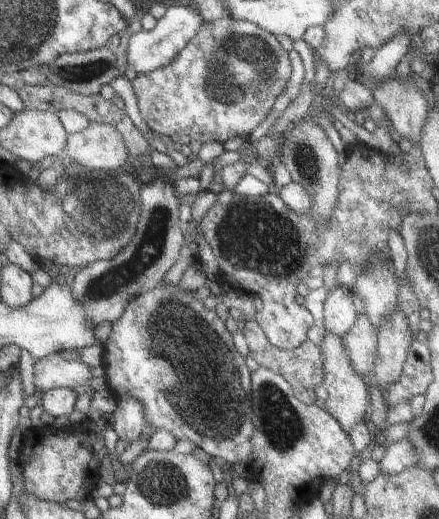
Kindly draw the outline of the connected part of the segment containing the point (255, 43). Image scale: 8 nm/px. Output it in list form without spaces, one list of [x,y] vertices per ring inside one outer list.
[[[231,17],[205,21],[199,32],[169,63],[155,70],[138,73],[130,82],[142,121],[156,135],[186,135],[199,143],[225,143],[250,135],[272,109],[276,97],[291,76],[288,54],[276,41],[276,35],[257,25]]]

